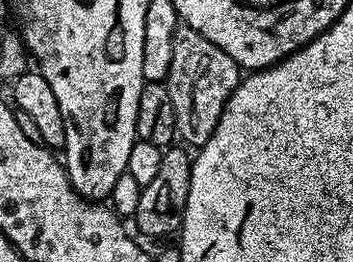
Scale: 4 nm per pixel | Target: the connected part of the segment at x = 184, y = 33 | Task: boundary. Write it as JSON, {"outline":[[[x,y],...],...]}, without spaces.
{"outline":[[[186,25],[175,31],[173,61],[165,82],[177,118],[176,134],[184,144],[189,143],[197,149],[212,136],[225,104],[242,77],[239,64],[203,34]]]}

